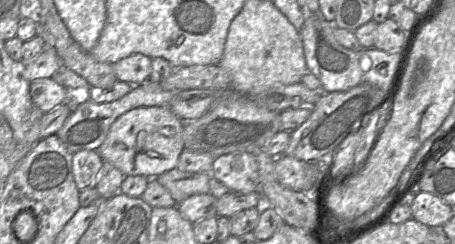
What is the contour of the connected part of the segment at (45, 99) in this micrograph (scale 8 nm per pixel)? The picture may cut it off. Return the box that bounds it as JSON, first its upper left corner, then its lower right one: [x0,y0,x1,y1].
[30,77,70,114]

